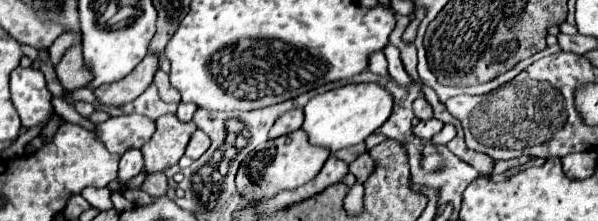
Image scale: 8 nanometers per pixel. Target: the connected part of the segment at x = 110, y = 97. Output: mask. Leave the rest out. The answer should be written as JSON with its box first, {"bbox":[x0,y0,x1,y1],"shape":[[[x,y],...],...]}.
{"bbox":[94,55,158,107],"shape":[[[146,55],[132,73],[128,73],[122,81],[110,83],[110,85],[100,85],[94,89],[96,99],[106,105],[106,107],[122,107],[124,103],[134,101],[140,93],[146,91],[146,87],[152,83],[154,73],[158,67],[158,57],[156,55]]]}

